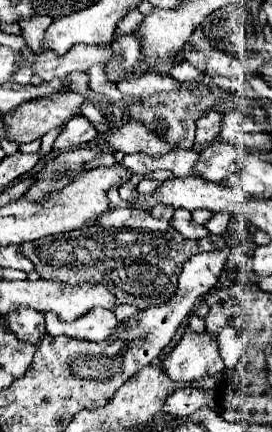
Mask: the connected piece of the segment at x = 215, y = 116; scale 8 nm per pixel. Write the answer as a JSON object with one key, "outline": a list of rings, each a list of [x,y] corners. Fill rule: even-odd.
{"outline":[[[209,111],[207,115],[199,117],[199,123],[195,123],[197,131],[195,131],[195,143],[197,145],[205,145],[217,139],[219,135],[219,121],[221,121],[221,113],[219,111]]]}

